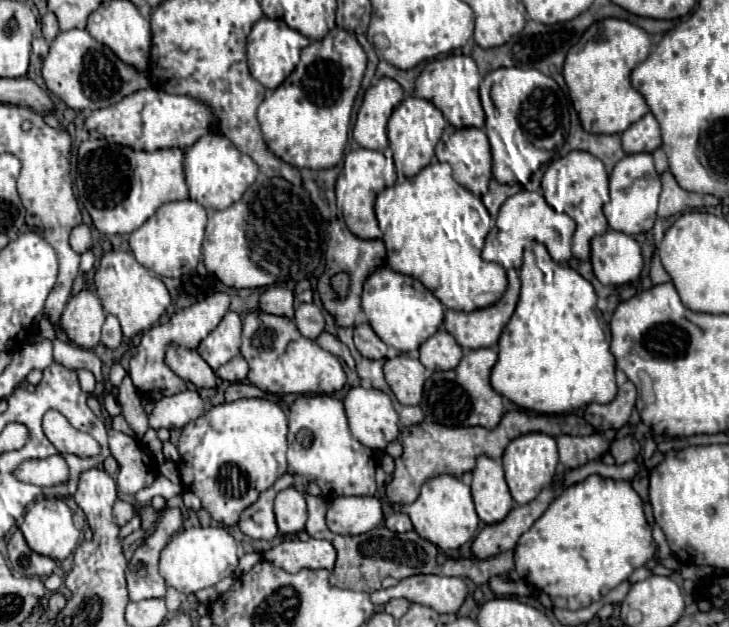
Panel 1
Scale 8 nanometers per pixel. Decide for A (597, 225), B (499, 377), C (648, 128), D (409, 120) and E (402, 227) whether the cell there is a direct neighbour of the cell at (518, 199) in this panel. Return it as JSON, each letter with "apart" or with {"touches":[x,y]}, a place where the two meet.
{"A":{"touches":[561,213]},"B":{"touches":[547,251]},"C":"apart","D":"apart","E":{"touches":[483,246]}}

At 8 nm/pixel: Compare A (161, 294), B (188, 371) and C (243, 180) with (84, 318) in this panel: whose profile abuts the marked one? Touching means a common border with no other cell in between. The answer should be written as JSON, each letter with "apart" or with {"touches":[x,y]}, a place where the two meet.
{"A":{"touches":[100,300]},"B":"apart","C":"apart"}

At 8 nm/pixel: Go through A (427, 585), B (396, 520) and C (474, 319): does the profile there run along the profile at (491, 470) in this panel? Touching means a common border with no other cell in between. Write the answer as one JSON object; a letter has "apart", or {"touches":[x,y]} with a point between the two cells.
{"A":"apart","B":"apart","C":"apart"}

